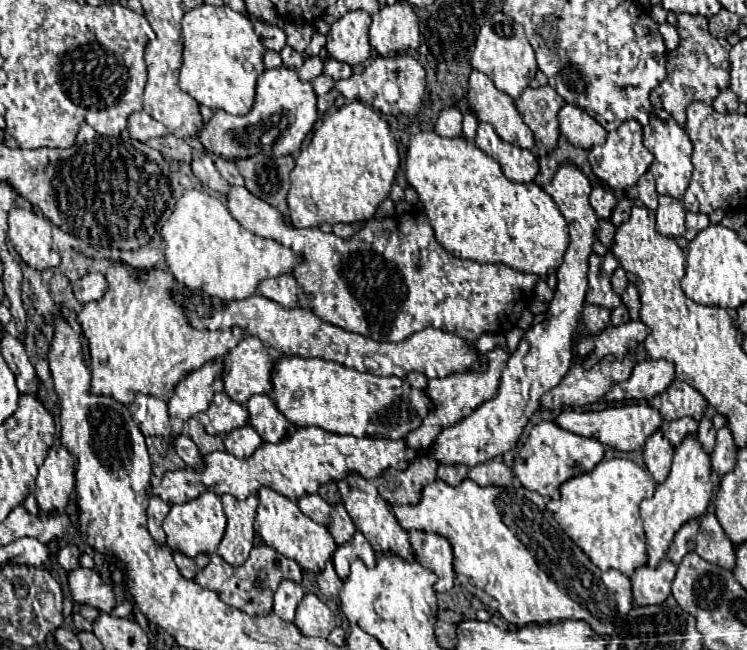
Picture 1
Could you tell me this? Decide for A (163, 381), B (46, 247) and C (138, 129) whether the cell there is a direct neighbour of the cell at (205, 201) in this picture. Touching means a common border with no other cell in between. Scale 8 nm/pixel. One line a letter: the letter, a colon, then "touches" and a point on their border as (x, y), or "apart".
A: touches (174, 278)
B: apart
C: apart

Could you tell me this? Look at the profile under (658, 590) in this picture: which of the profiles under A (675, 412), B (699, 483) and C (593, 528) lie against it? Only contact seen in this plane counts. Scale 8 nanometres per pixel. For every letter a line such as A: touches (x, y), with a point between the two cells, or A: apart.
A: apart
B: touches (658, 565)
C: touches (637, 568)

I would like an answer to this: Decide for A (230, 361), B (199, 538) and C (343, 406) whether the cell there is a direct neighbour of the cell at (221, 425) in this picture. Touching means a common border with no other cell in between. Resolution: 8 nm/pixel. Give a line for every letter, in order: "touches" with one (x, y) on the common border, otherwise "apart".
A: touches (232, 399)
B: apart
C: apart

